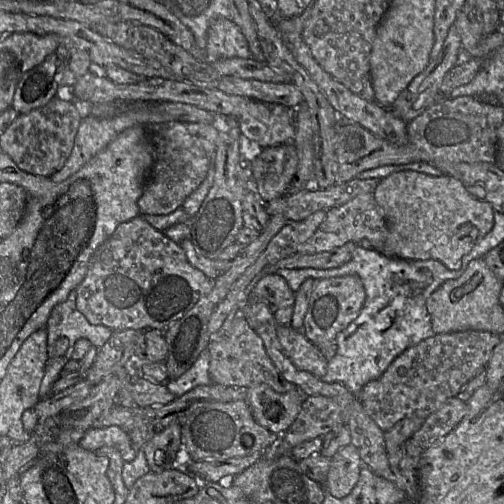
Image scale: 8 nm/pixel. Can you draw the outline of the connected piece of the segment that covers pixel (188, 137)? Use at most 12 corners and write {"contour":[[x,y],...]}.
{"contour":[[217,124],[148,128],[140,215],[182,207],[214,162]]}

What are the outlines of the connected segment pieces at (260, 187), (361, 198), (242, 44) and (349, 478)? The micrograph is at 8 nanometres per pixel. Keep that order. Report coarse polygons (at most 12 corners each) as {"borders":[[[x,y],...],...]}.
{"borders":[[[293,143],[252,160],[251,187],[264,204],[289,191],[298,156]],[[374,194],[328,209],[294,254],[363,239],[384,254],[387,224]],[[216,18],[208,29],[206,62],[252,58],[233,21]],[[350,443],[331,458],[325,487],[335,498],[356,485],[362,460]]]}

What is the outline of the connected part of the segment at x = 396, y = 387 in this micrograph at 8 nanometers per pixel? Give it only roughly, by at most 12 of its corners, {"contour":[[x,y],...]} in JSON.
{"contour":[[435,334],[357,397],[384,432],[426,419],[486,368],[500,337]]}

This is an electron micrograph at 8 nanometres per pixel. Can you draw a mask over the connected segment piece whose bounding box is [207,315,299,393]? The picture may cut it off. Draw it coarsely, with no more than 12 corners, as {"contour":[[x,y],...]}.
{"contour":[[243,315],[210,338],[211,384],[299,389]]}

